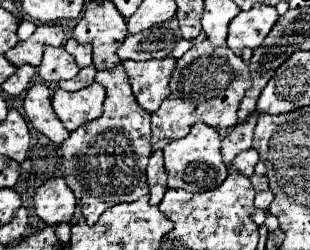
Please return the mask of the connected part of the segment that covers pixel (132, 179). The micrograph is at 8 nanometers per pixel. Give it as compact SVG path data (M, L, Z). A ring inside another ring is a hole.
M116 65L114 69L98 71L96 81L106 89L104 115L72 131L70 139L60 147L62 177L72 189L88 225L94 225L106 209L118 203L132 203L142 195L148 195L144 171L152 155L150 115L138 107L124 67Z

